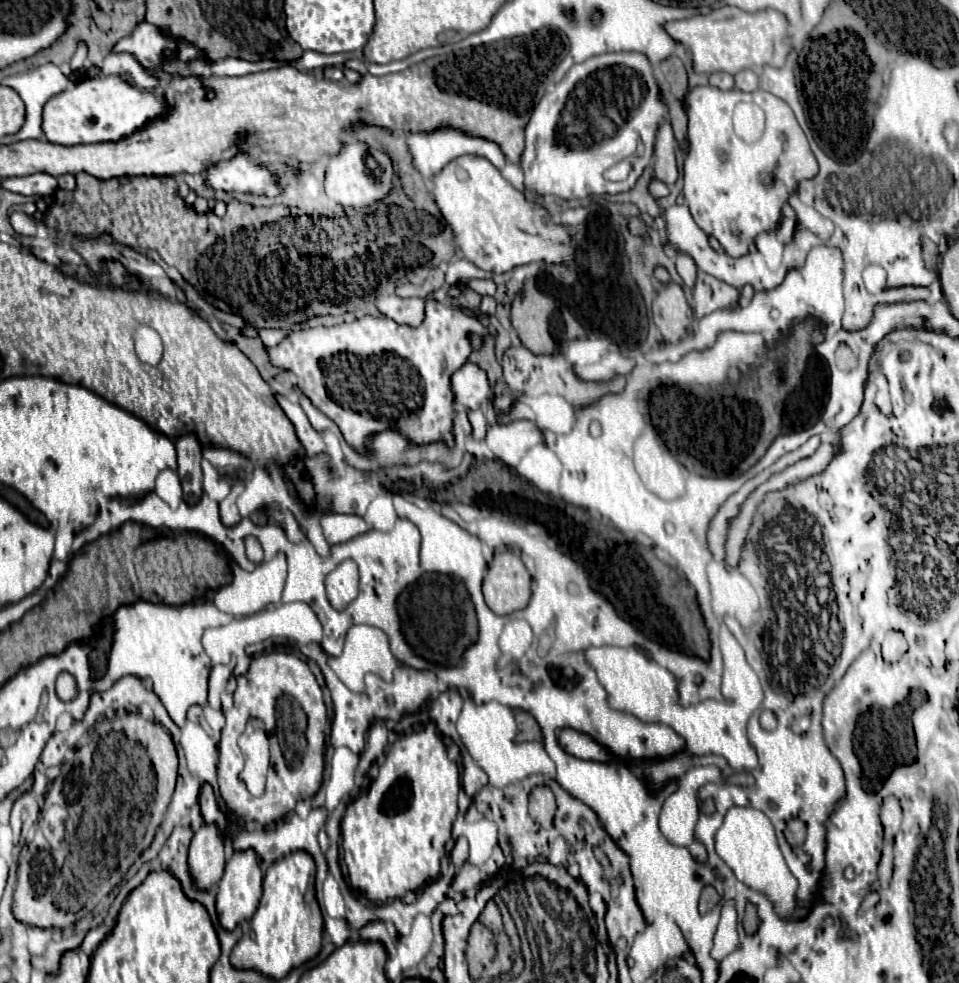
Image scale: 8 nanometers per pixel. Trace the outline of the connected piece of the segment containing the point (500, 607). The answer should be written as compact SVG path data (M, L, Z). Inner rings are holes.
M514 552L494 556L482 590L486 604L498 616L524 610L530 600L530 574L520 556Z

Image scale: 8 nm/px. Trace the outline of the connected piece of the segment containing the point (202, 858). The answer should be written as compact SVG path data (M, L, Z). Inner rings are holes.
M214 824L194 832L188 848L188 870L198 890L212 890L224 874L224 844Z

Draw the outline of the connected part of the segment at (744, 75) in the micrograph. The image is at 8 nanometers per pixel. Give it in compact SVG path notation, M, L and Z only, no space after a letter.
M742 70L734 78L736 78L736 88L738 90L754 92L754 90L760 88L760 80L758 80L758 74L754 70Z

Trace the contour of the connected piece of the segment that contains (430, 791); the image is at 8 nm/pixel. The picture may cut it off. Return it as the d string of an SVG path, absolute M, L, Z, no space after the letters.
M428 724L426 730L418 734L398 738L388 748L378 778L370 784L366 794L358 796L346 806L346 814L340 822L344 864L348 868L352 888L364 892L368 900L386 902L388 898L404 898L408 890L414 892L420 886L436 880L440 874L440 860L446 852L444 846L450 840L452 822L458 814L458 792L458 766L448 758L434 724Z

